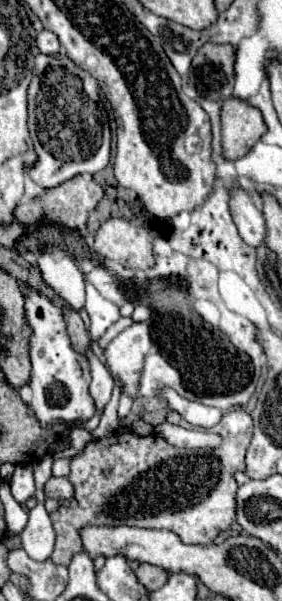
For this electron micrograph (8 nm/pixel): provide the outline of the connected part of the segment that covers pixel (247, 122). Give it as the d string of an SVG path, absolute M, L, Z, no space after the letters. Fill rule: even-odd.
M228 98L222 104L222 148L228 160L236 160L266 134L262 112L246 100Z

